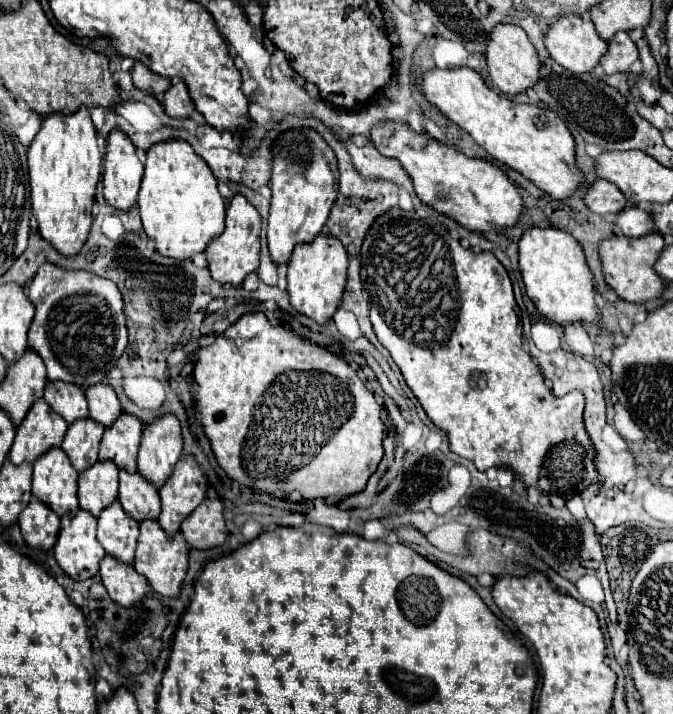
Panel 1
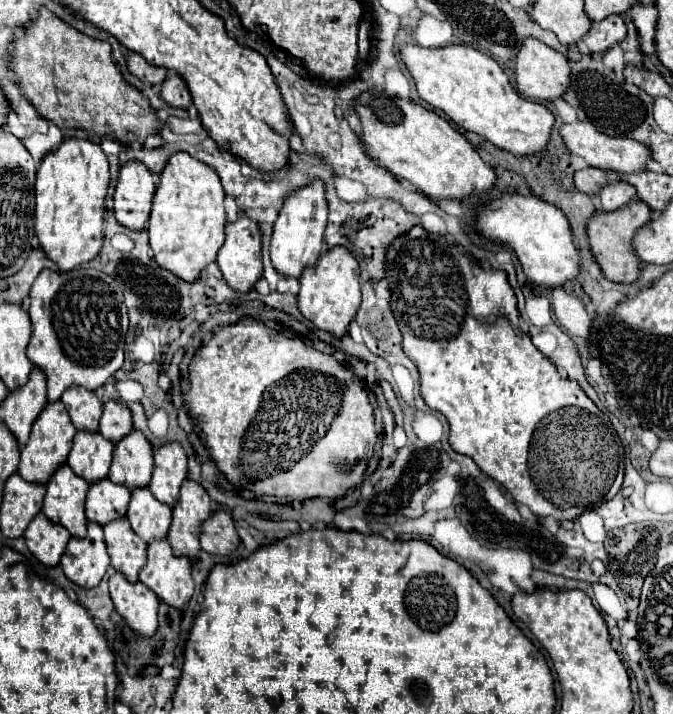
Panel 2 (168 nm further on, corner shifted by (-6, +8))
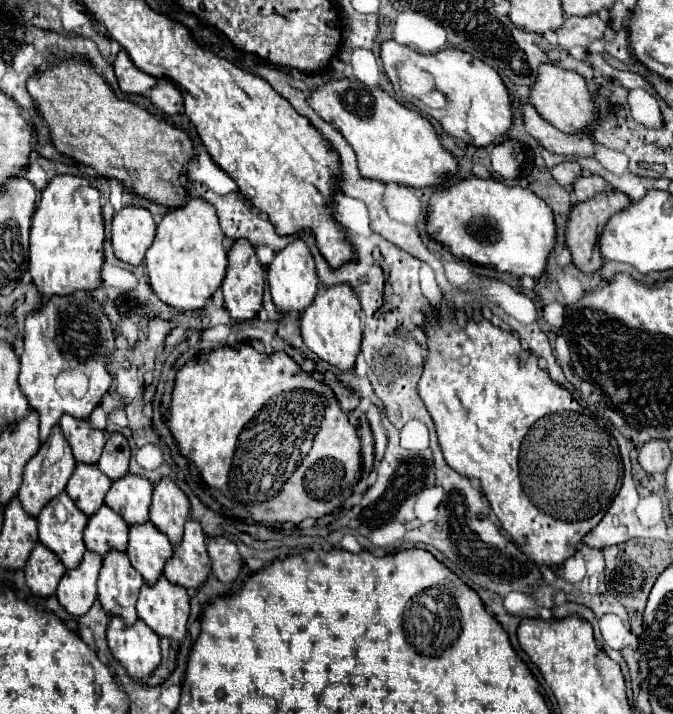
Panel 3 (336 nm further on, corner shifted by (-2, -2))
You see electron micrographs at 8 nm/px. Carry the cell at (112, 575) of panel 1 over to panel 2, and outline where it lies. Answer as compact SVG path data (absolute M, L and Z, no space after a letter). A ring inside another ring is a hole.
M111 572L109 590L117 614L123 616L137 634L155 634L159 598L155 598L151 588L143 586L143 582L131 584L121 572Z

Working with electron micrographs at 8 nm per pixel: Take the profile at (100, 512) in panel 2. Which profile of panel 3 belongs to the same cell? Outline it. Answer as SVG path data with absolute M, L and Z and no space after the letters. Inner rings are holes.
M103 506L95 516L89 518L85 528L85 546L89 552L105 558L107 552L125 552L129 542L129 526L123 524L119 514Z

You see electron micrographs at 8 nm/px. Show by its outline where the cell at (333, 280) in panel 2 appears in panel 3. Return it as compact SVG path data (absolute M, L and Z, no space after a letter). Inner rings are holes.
M347 284L319 288L311 306L301 314L301 336L305 346L323 362L347 372L353 370L361 350L361 308L355 292Z

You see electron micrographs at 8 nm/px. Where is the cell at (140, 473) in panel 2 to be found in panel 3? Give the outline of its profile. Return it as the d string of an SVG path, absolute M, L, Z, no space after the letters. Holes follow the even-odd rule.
M129 474L123 480L111 484L105 496L105 504L117 512L129 526L145 524L149 520L149 506L153 496L153 484L141 476Z

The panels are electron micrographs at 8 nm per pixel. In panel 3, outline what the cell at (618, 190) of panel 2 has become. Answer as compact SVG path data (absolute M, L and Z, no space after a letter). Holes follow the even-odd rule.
M581 174L579 178L575 178L571 192L573 192L573 198L577 202L583 202L583 200L589 200L591 196L595 196L595 194L599 194L603 190L607 190L607 182L601 176L595 176L595 174L585 176L585 174Z

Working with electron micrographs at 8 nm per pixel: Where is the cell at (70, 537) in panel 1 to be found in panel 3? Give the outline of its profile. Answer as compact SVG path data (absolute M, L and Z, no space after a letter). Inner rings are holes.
M85 552L83 562L79 568L69 570L59 586L57 586L57 600L71 616L83 616L97 598L97 578L101 570L101 560L93 552Z

